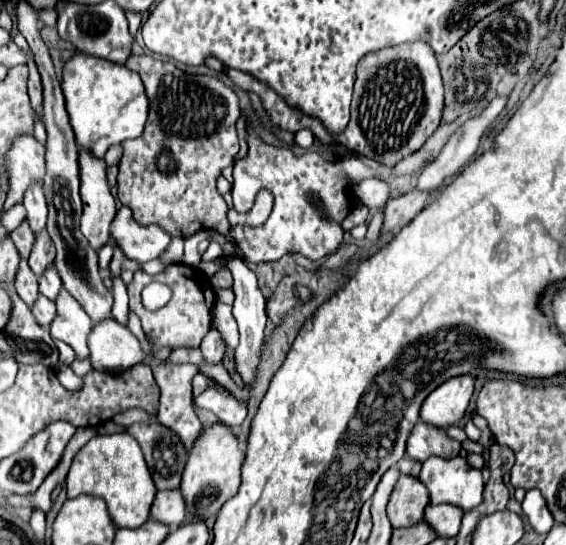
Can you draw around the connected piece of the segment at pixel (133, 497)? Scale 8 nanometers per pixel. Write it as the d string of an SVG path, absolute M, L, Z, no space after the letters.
M127 432L105 434L91 438L73 458L67 474L67 496L77 498L81 494L99 496L107 502L109 514L119 528L139 528L149 520L149 508L155 498L155 482L143 460L143 452L135 438Z

